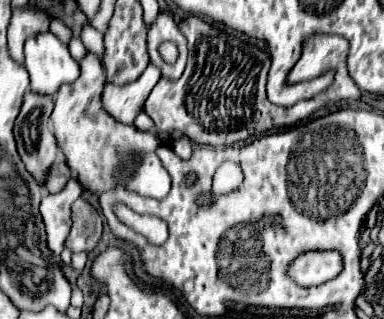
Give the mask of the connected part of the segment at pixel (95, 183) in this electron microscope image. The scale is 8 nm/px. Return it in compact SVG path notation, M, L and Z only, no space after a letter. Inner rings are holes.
M88 54L80 62L80 68L80 78L60 88L52 112L52 132L66 158L68 168L76 172L76 180L82 184L84 190L94 192L98 196L122 182L128 190L134 190L144 198L166 198L166 194L170 192L170 176L164 170L160 158L156 156L156 148L164 144L162 138L154 132L142 132L136 126L122 124L104 110L100 100L104 70L96 56ZM132 156L140 156L140 162L136 164L134 172L124 172L122 162L132 162Z

